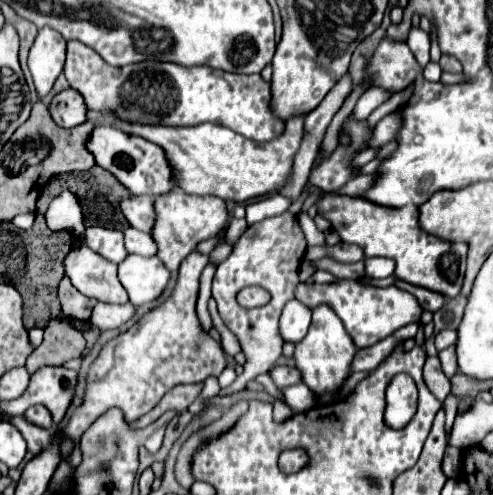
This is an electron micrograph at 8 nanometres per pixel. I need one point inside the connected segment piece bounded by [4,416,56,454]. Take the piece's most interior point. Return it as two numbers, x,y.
37,438

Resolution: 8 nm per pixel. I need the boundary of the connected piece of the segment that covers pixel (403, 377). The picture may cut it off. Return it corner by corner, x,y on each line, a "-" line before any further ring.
398,374
386,388
386,410
384,422
388,428
400,430
416,414
418,390
408,374

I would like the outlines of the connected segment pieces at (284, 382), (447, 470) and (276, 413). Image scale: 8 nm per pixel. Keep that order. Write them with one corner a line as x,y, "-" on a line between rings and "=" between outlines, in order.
280,366
280,368
276,368
276,370
272,370
272,380
274,380
274,384
282,390
282,388
286,388
286,386
292,386
292,384
298,384
300,382
300,372
296,370
296,368
288,368
288,366
=
446,446
444,458
442,458
442,472
446,478
458,476
462,472
462,454
454,446
=
276,400
273,404
273,418
275,422
282,423
289,419
293,415
293,412
286,404
282,404
280,400

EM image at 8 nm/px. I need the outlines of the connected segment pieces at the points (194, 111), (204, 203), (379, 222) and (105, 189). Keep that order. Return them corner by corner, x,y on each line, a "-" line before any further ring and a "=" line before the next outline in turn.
78,40
68,42
64,76
70,88
84,96
86,106
94,110
112,108
120,118
132,122
162,126
212,122
256,142
268,142
284,130
284,122
270,110
270,84
262,76
240,76
204,66
184,68
172,62
136,62
116,68
=
178,188
164,196
154,198
154,208
156,208
156,220
150,236
156,240
158,246
156,256
164,262
164,266
170,272
178,270
184,256
188,256
198,246
198,242
218,236
228,220
224,200
214,196
190,196
=
310,188
310,194
320,192
322,198
318,202
318,212
332,222
332,228
340,234
342,242
358,244
366,258
382,256
396,260
396,278
428,288
432,292
440,292
446,298
454,298
460,294
464,270
466,270
466,254
468,246
464,242
446,242
436,236
424,232
418,224
418,206
404,208
384,208
362,198
352,196
334,196
324,194
318,188
=
94,166
86,172
62,174
60,184
62,184
62,188
68,188
70,192
76,194
76,198
82,206
82,212
84,212
84,226
106,226
106,228
116,228
116,230
128,228
128,222
120,214
118,204
120,204
120,198
126,198
130,192
108,170

